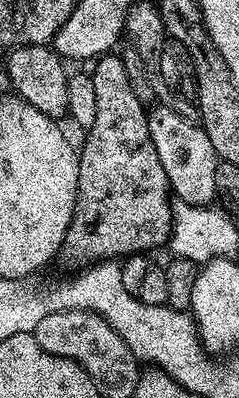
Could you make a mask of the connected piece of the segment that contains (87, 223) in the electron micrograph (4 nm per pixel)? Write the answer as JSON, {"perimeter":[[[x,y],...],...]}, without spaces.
{"perimeter":[[[115,52],[105,53],[103,57],[95,58],[91,66],[90,76],[94,83],[94,95],[98,95],[98,108],[94,117],[94,123],[86,131],[88,137],[78,149],[80,162],[78,163],[78,191],[76,192],[76,202],[74,203],[74,215],[70,227],[66,231],[66,239],[62,250],[63,256],[68,256],[72,261],[84,261],[80,263],[99,263],[109,259],[123,259],[129,253],[144,253],[148,249],[156,249],[159,245],[167,246],[172,235],[172,211],[174,208],[174,194],[168,188],[166,170],[162,168],[162,159],[158,159],[158,151],[154,151],[154,139],[150,139],[150,127],[148,126],[148,113],[144,105],[140,102],[140,97],[136,94],[137,86],[126,75],[126,63],[120,55]]]}

